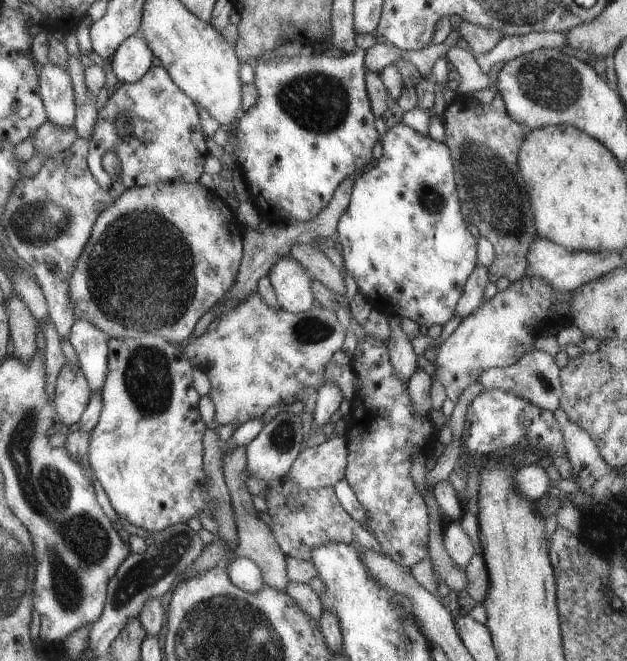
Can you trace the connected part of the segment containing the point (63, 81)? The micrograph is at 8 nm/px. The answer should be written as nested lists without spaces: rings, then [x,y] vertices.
[[[50,60],[43,65],[40,94],[49,122],[61,128],[71,128],[74,124],[75,92],[63,66],[51,64]]]

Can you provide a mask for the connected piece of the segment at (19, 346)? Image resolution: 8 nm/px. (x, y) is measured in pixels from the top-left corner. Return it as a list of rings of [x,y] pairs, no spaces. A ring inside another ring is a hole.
[[[14,290],[13,296],[4,302],[7,304],[10,319],[11,339],[14,344],[14,357],[29,363],[38,352],[37,333],[38,321],[31,314],[25,300]]]

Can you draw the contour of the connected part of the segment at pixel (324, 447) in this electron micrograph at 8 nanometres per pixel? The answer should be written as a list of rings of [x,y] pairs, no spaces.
[[[331,436],[329,440],[306,448],[295,458],[294,465],[283,474],[281,481],[289,480],[301,490],[315,490],[334,486],[344,478],[348,447],[344,436]]]

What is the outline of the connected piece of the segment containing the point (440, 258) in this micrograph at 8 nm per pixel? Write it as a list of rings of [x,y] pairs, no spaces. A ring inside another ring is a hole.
[[[394,119],[388,123],[386,134],[380,140],[380,149],[378,150],[376,163],[365,172],[360,172],[355,178],[347,209],[338,219],[336,225],[335,241],[341,248],[343,257],[343,266],[347,273],[353,277],[357,284],[357,289],[364,295],[364,298],[371,304],[372,309],[378,309],[384,315],[396,315],[400,319],[408,319],[415,322],[419,327],[423,326],[429,329],[431,326],[442,326],[454,316],[454,309],[458,299],[462,297],[462,291],[465,289],[467,278],[476,268],[476,238],[469,234],[469,229],[465,228],[465,222],[459,212],[459,202],[457,200],[457,190],[455,190],[455,174],[453,160],[450,158],[450,151],[444,143],[435,142],[430,137],[421,136],[411,128],[404,126]]]

